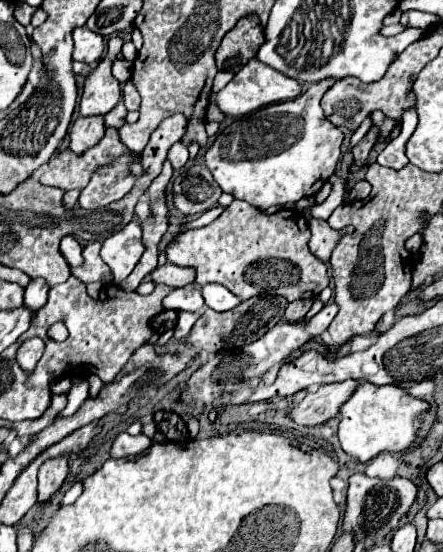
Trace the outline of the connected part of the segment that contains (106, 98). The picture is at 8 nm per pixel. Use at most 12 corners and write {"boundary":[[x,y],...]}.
{"boundary":[[107,40],[105,56],[85,78],[81,116],[105,116],[121,100],[111,74],[123,48]]}

